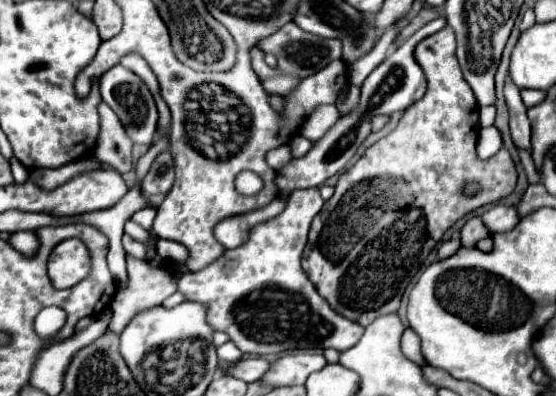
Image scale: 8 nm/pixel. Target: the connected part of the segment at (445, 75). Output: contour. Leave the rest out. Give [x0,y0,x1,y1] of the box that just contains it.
[302,25,516,327]

